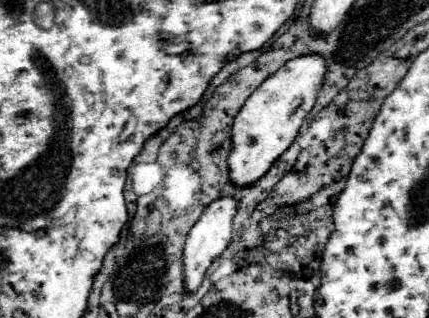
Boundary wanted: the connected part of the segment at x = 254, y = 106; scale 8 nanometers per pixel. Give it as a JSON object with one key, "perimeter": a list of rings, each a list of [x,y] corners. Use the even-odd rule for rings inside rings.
{"perimeter":[[[303,55],[287,61],[277,73],[267,77],[257,91],[249,95],[231,129],[227,167],[229,179],[235,187],[255,185],[271,169],[273,161],[293,143],[303,119],[317,101],[325,71],[327,69],[321,55]]]}

